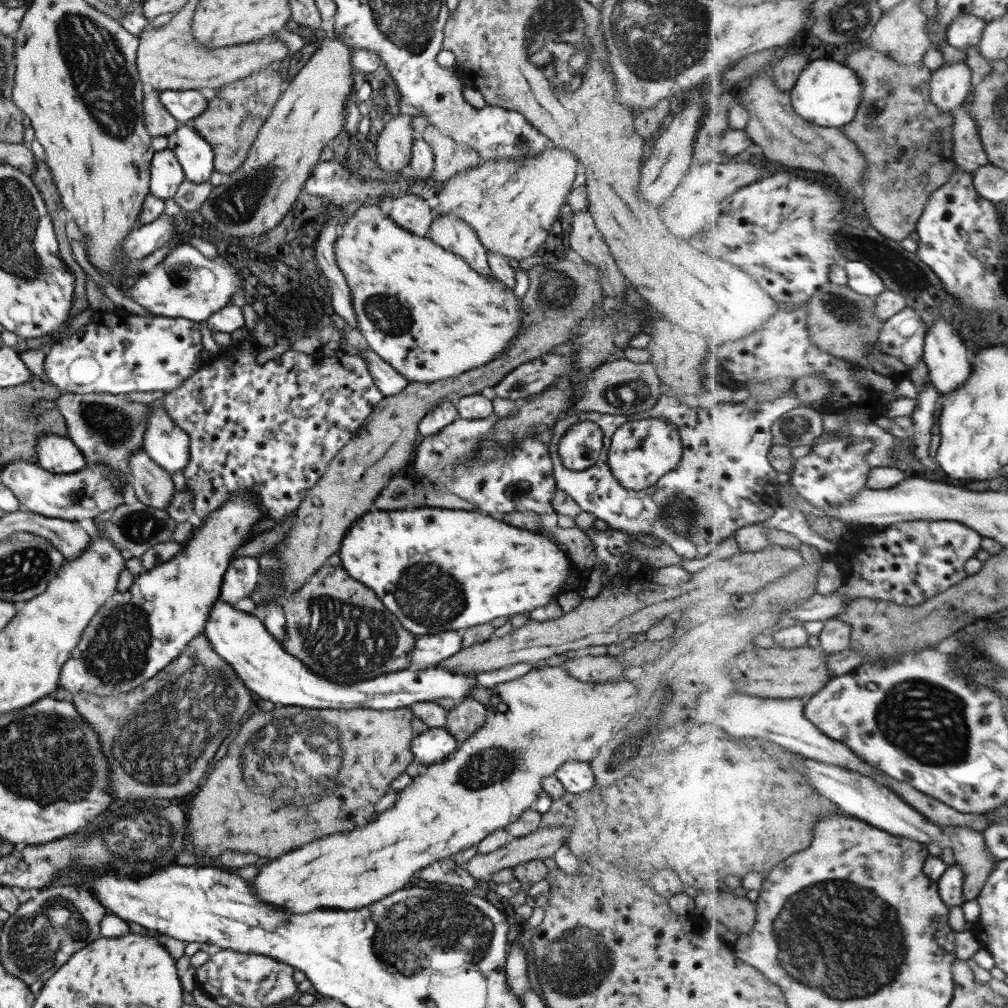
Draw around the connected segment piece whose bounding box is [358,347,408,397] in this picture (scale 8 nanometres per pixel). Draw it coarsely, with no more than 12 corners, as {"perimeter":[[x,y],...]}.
{"perimeter":[[370,347],[358,355],[367,362],[374,384],[385,397],[408,384]]}

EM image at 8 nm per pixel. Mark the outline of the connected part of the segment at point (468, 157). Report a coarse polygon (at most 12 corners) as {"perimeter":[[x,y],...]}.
{"perimeter":[[421,116],[416,138],[433,150],[431,178],[444,183],[481,164],[473,148],[445,136]]}

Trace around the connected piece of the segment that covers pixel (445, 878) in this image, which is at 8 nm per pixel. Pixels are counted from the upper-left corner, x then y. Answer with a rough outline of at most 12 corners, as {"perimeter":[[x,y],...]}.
{"perimeter":[[452,857],[431,862],[420,871],[430,883],[448,883],[461,891],[478,881]]}

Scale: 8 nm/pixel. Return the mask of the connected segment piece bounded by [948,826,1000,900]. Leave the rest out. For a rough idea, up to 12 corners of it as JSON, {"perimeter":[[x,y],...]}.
{"perimeter":[[959,826],[948,837],[967,871],[965,899],[980,896],[1000,860],[984,833]]}

